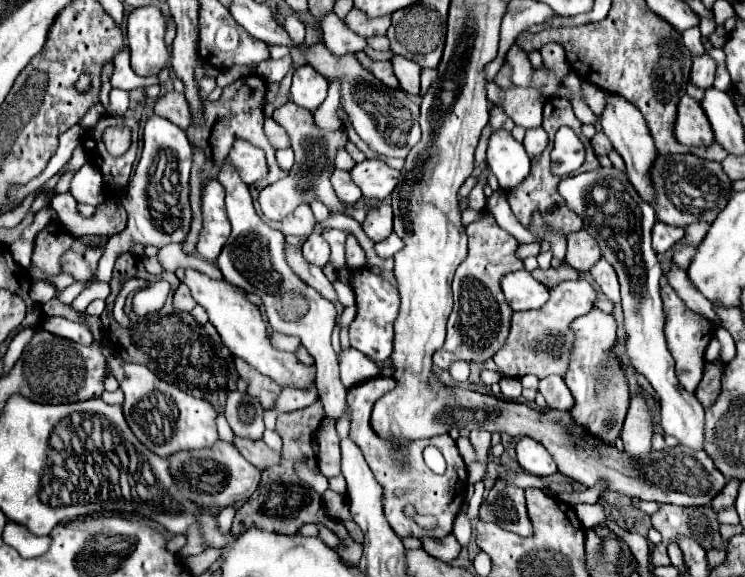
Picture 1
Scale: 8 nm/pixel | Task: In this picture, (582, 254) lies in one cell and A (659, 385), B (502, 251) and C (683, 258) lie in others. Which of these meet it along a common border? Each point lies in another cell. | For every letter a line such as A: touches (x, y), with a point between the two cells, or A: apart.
A: touches (595, 241)
B: apart
C: apart

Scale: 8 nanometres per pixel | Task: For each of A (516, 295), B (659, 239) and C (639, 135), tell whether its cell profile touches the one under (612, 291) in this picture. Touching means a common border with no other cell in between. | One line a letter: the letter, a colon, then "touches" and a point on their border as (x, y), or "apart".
A: apart
B: apart
C: apart

